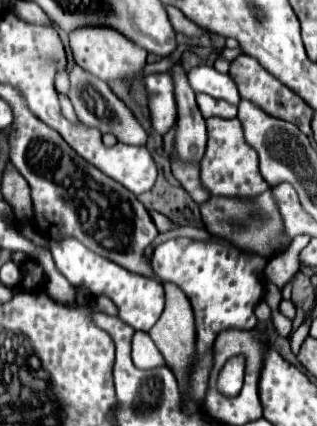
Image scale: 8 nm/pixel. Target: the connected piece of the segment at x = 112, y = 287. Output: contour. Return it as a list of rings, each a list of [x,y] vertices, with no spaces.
[[[64,237],[58,241],[52,239],[50,251],[54,257],[56,269],[60,273],[64,273],[64,277],[74,287],[82,285],[82,287],[88,287],[92,297],[106,295],[108,299],[112,299],[121,313],[120,319],[135,331],[149,332],[150,327],[160,319],[160,315],[164,311],[164,287],[162,287],[162,283],[126,271],[124,267],[108,261],[106,257],[92,253],[86,245],[80,245],[80,241],[74,237]]]

